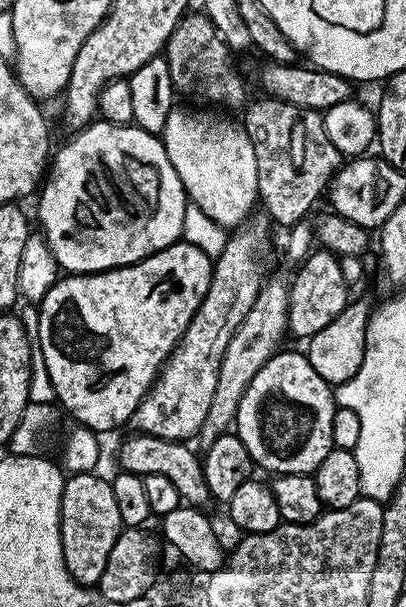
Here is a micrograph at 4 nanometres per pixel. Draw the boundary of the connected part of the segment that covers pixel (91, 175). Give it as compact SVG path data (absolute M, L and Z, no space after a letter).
M98 119L86 126L84 129L77 130L74 137L62 150L55 152L52 157L52 164L48 169L48 176L41 186L38 197L38 221L42 224L40 229L41 236L45 237L52 255L56 259L59 270L67 274L75 273L102 273L106 269L119 269L121 265L131 265L137 261L142 261L145 257L151 257L153 253L158 253L164 247L174 244L182 236L184 227L184 211L188 204L185 189L182 188L180 179L176 175L176 167L166 154L166 146L155 134L139 129L137 125L113 125L107 121Z

